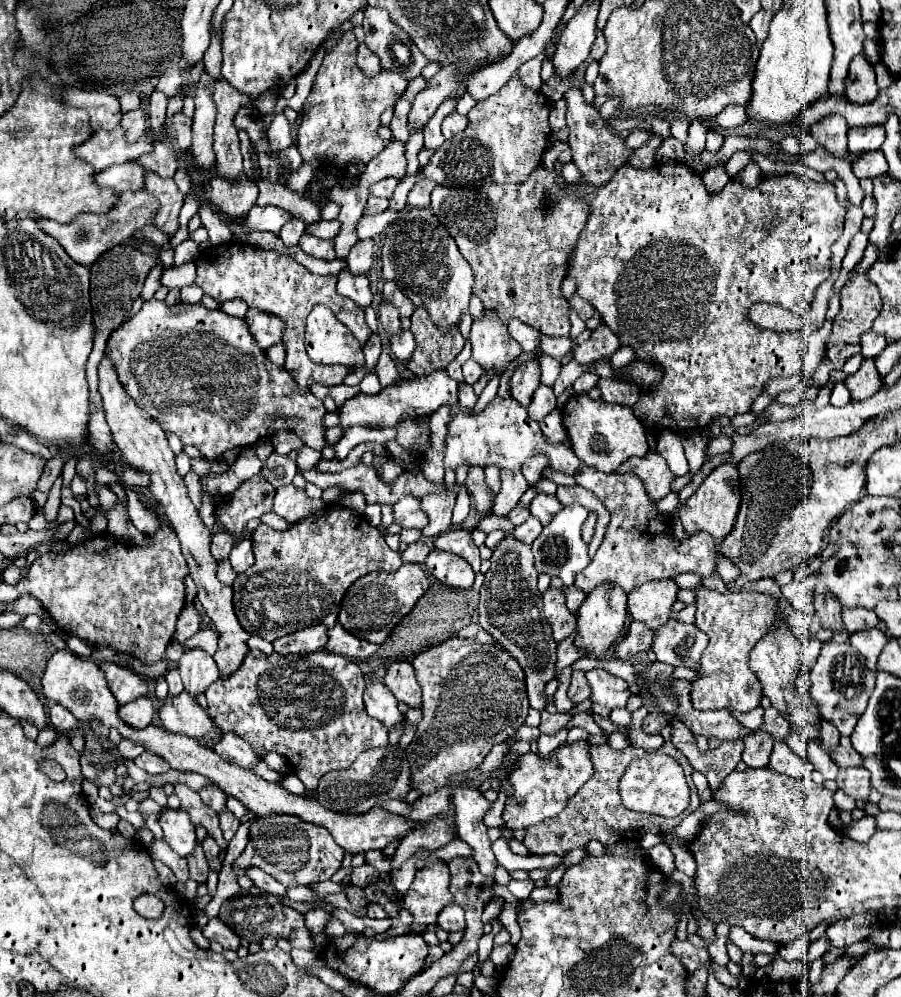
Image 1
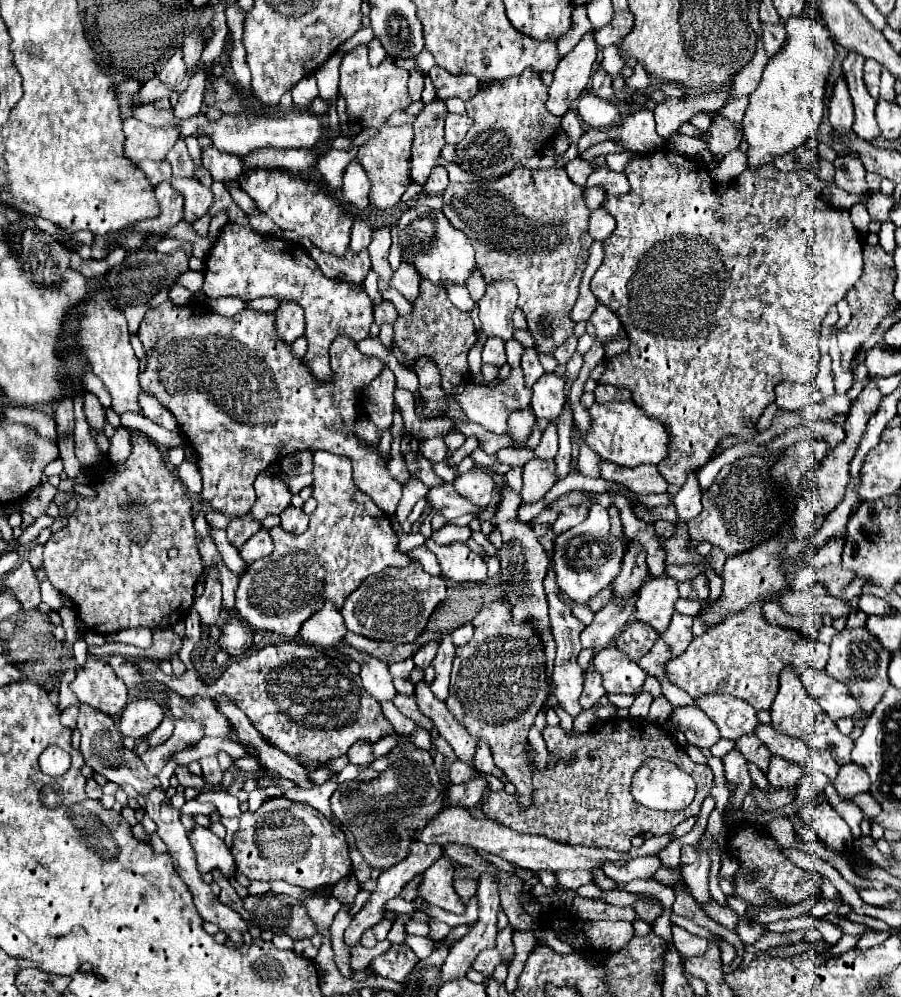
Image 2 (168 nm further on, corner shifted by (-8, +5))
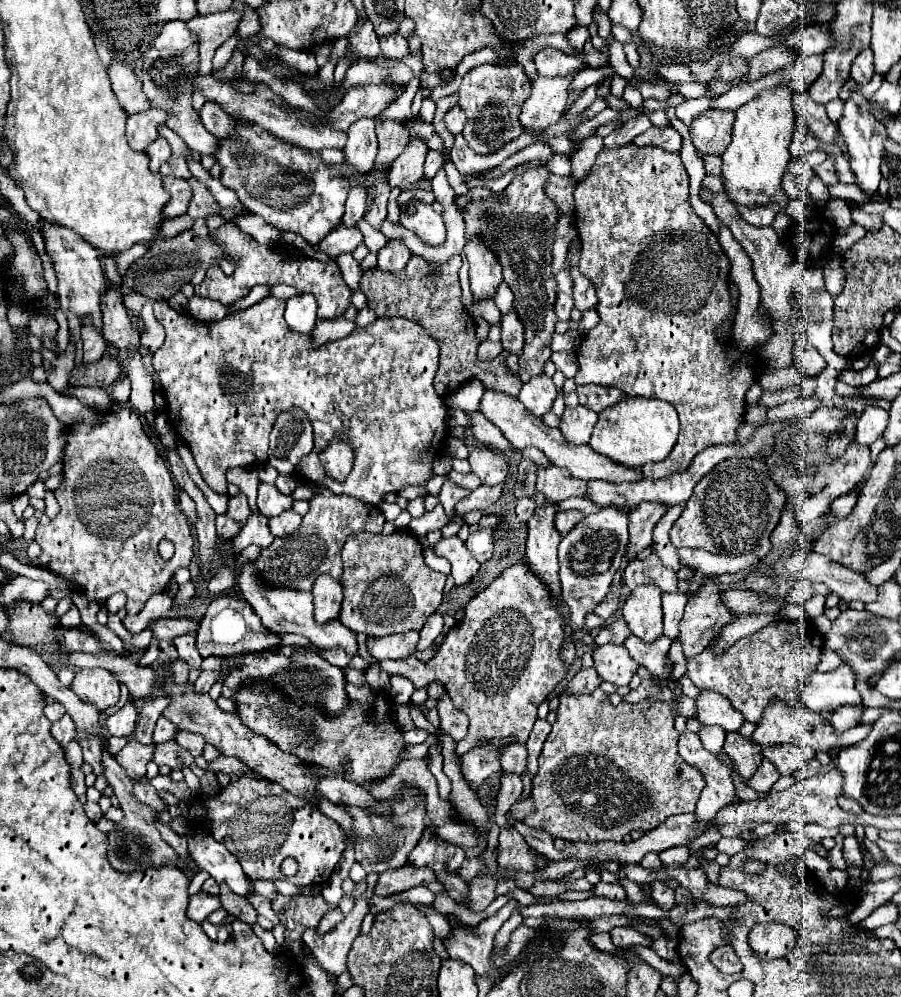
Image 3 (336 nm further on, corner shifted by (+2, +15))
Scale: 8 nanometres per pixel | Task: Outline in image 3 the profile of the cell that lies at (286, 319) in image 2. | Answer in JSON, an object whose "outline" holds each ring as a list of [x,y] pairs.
{"outline":[[[301,293],[301,295],[287,299],[285,321],[293,331],[311,333],[315,327],[315,319],[317,319],[315,313],[317,313],[317,301],[313,295]]]}

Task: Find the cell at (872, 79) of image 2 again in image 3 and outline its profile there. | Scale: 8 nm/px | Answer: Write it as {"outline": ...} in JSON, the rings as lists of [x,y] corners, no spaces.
{"outline":[[[861,49],[861,53],[855,57],[853,65],[851,65],[851,77],[859,83],[859,85],[865,85],[871,81],[873,77],[873,53],[871,49]]]}

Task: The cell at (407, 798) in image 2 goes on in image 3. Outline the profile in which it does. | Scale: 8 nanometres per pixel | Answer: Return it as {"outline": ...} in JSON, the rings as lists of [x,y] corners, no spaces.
{"outline":[[[405,789],[403,801],[387,801],[393,807],[393,819],[387,821],[359,807],[343,807],[353,815],[355,831],[355,861],[367,873],[383,873],[387,869],[397,869],[407,863],[407,855],[413,851],[417,841],[423,835],[423,817],[425,817],[425,797],[417,795],[417,789]]]}

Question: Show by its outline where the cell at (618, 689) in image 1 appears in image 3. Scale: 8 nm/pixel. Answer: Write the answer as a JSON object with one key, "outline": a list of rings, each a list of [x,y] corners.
{"outline":[[[601,645],[593,653],[595,669],[603,681],[611,681],[613,685],[629,685],[631,677],[637,673],[637,663],[629,657],[623,645]]]}

